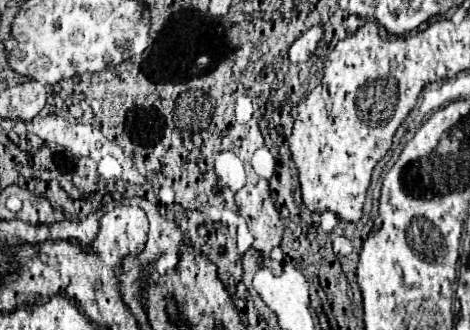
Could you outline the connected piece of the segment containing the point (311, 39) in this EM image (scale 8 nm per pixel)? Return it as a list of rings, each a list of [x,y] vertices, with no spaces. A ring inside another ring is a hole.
[[[320,24],[308,28],[308,30],[290,46],[290,52],[288,52],[290,60],[292,60],[292,62],[306,62],[306,60],[314,54],[314,50],[316,50],[318,42],[322,40],[322,36],[324,36],[324,28],[322,28]]]

